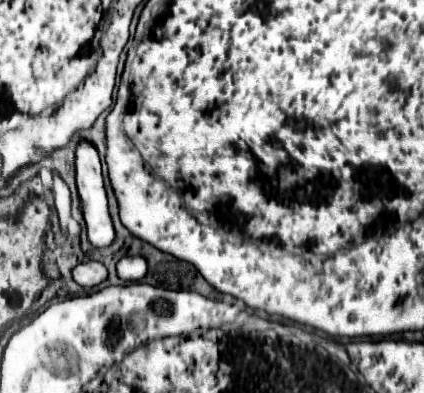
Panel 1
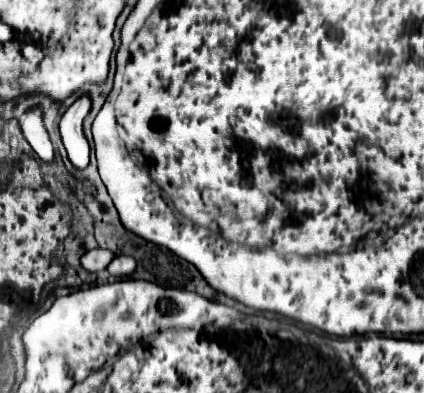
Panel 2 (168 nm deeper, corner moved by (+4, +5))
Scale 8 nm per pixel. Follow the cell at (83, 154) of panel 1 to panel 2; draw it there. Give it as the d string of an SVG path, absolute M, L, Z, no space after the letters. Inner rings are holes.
M82 95L68 107L68 111L62 115L60 121L60 133L64 147L68 151L68 159L78 169L84 169L90 163L90 145L82 133L82 121L90 113L90 109L92 109L90 97Z

